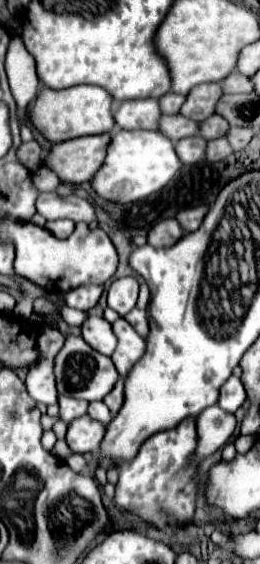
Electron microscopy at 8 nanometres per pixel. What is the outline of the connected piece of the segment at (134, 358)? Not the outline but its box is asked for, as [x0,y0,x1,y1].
[111,317,147,377]

